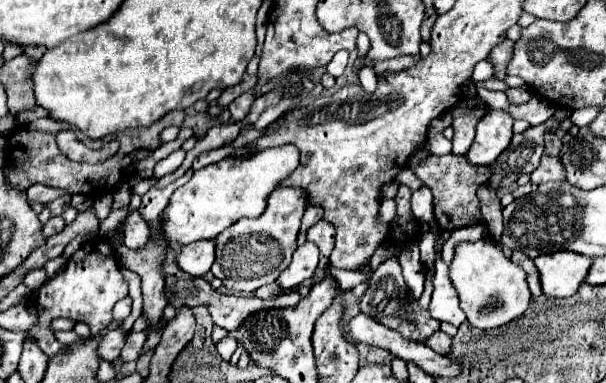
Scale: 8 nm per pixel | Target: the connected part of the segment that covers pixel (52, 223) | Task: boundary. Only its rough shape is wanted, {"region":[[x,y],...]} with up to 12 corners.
{"region":[[54,216],[42,226],[46,238],[62,232],[66,222]]}

